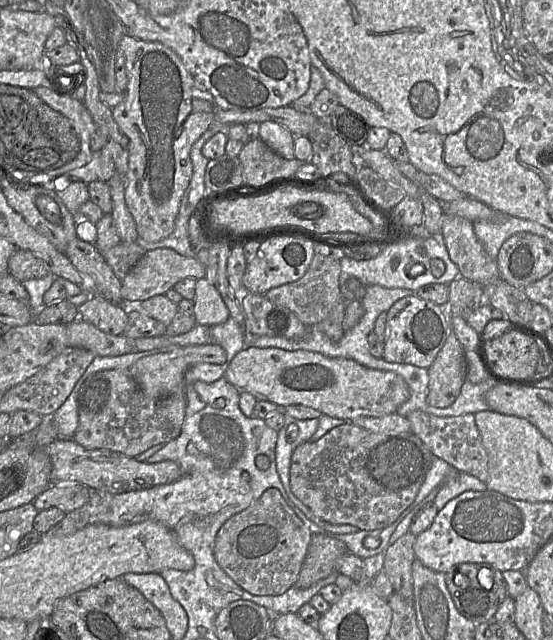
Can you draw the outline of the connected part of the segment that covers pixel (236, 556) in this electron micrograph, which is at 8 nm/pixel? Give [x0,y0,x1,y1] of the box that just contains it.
[214,488,312,596]

